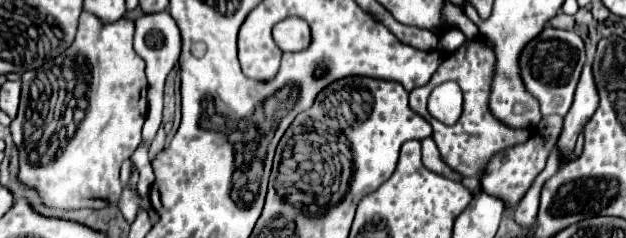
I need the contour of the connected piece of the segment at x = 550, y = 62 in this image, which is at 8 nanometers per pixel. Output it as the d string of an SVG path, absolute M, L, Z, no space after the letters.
M545 26L539 36L535 36L519 56L521 78L525 90L537 98L543 116L565 116L571 108L571 96L575 92L581 68L585 64L585 48L583 40L569 30L557 30L553 26Z

